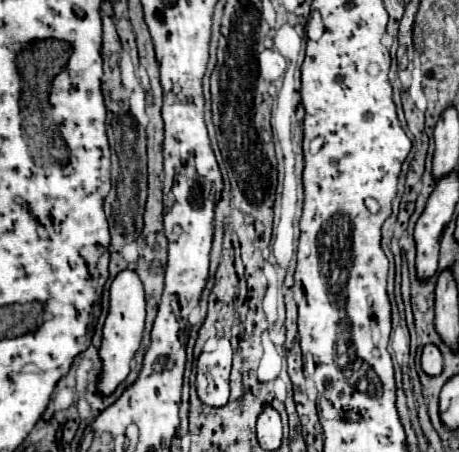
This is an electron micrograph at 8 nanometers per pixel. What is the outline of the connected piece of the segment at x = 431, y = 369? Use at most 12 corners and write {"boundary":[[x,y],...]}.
{"boundary":[[427,344],[421,354],[421,368],[429,376],[439,376],[443,358],[437,346]]}

